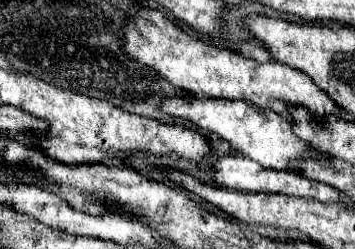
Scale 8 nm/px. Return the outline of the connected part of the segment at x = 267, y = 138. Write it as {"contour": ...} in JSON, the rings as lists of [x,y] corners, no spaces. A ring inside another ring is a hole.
{"contour":[[[188,94],[188,96],[168,96],[166,100],[162,100],[162,104],[158,104],[158,108],[164,114],[192,122],[202,130],[216,132],[236,152],[252,158],[264,168],[298,172],[294,168],[294,160],[308,158],[308,156],[318,158],[316,150],[312,150],[308,144],[298,140],[298,136],[294,136],[292,126],[286,118],[278,116],[272,110],[258,110],[252,104],[246,104],[244,100],[208,100],[208,98],[198,98]]]}

